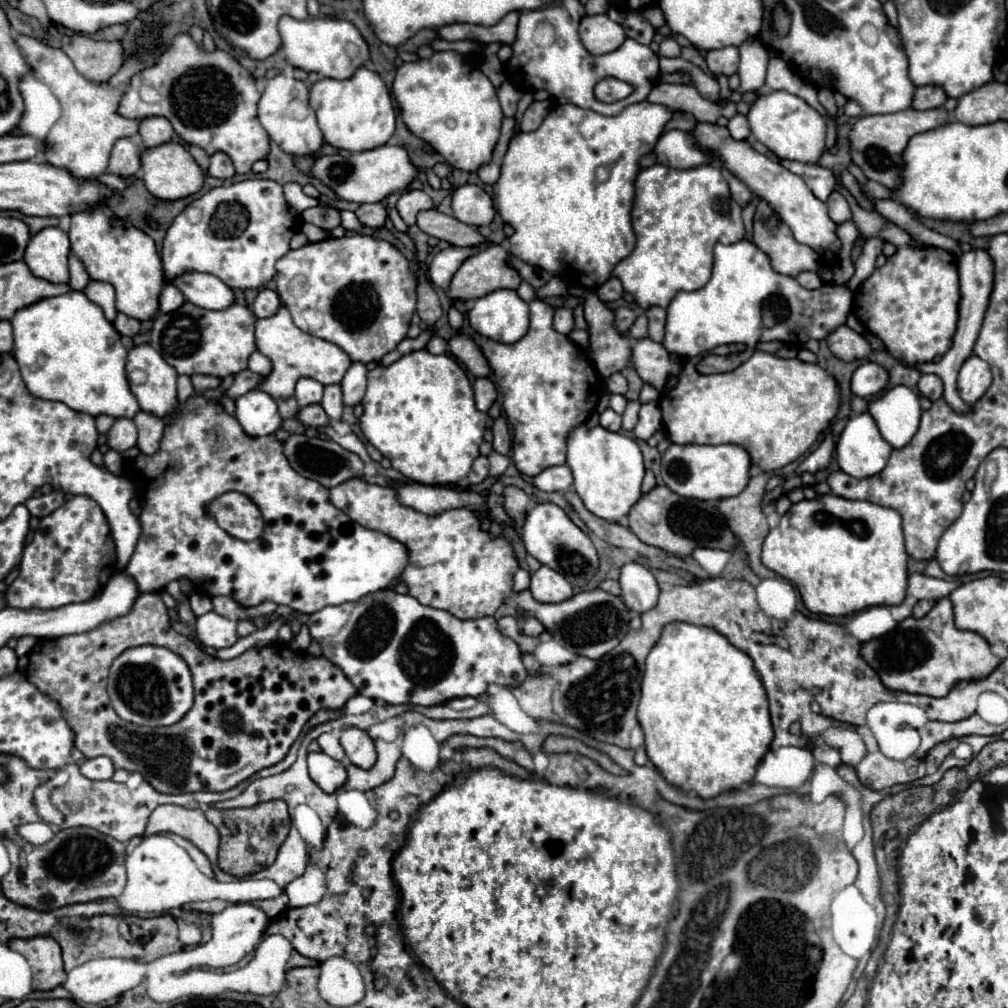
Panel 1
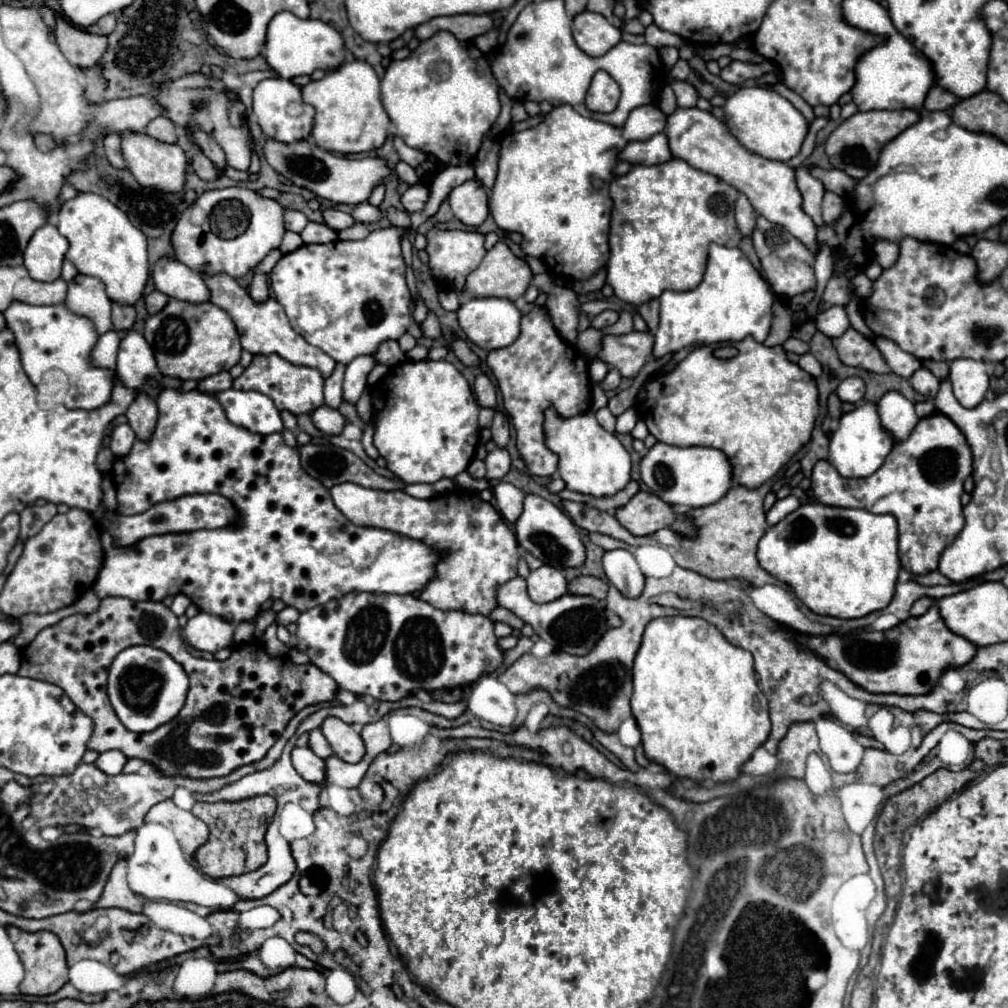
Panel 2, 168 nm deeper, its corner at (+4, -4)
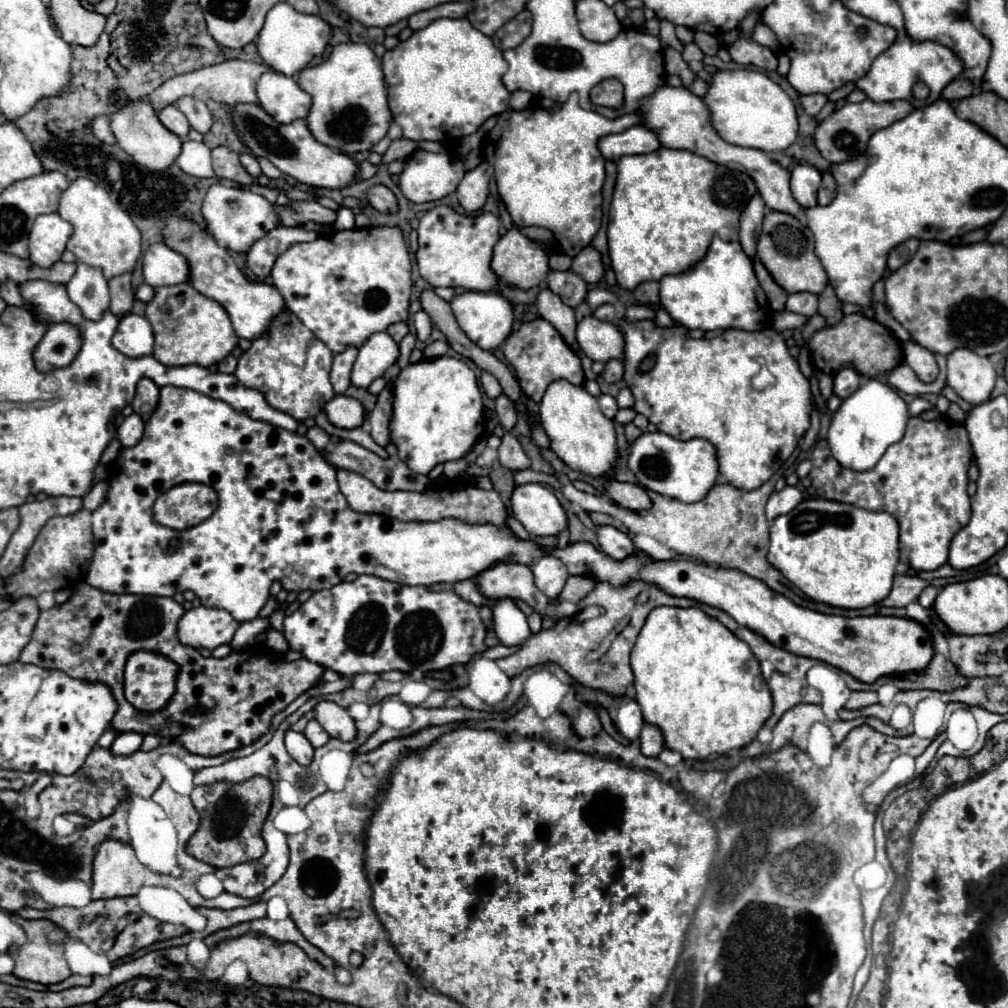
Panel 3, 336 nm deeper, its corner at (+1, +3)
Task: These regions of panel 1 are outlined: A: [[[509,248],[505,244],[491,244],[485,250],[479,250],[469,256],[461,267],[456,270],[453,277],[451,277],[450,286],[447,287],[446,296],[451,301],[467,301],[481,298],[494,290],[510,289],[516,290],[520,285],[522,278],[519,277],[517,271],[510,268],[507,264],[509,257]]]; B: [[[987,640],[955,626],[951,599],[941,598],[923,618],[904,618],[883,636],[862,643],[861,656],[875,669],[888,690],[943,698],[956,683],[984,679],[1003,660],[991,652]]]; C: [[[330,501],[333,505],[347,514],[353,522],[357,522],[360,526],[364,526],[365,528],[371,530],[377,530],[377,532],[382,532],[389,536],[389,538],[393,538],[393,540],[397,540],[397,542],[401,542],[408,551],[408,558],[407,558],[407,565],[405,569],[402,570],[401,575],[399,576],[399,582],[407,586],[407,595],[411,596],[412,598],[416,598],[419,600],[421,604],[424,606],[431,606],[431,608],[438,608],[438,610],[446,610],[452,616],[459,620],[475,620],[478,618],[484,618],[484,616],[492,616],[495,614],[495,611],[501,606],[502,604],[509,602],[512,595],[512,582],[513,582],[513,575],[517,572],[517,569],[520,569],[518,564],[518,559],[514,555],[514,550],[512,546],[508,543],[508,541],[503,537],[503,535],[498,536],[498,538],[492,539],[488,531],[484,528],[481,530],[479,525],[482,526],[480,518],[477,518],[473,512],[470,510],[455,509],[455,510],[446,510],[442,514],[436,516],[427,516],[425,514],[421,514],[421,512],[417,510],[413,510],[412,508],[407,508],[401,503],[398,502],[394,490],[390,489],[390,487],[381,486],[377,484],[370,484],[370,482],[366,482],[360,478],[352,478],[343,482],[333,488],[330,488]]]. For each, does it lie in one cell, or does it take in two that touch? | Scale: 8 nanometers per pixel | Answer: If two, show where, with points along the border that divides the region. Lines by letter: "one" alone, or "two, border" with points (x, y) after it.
A: one
B: one
C: one

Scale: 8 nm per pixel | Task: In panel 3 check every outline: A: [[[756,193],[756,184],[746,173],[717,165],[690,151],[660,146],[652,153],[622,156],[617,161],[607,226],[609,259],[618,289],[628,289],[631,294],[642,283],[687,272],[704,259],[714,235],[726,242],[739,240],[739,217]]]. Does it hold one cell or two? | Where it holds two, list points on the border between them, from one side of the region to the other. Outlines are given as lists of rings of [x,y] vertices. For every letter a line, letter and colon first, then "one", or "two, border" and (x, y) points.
A: one

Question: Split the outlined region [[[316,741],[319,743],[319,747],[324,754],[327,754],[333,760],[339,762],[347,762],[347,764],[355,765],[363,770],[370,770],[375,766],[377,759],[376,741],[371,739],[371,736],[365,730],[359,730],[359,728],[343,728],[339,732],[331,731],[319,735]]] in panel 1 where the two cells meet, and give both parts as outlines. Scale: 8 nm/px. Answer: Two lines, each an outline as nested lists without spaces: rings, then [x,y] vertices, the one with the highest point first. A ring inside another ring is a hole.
[[[343,728],[339,731],[341,746],[345,750],[346,762],[363,770],[370,770],[377,759],[376,741],[365,730]]]
[[[331,731],[321,734],[316,741],[319,743],[319,747],[324,754],[333,758],[333,760],[345,762],[346,754],[343,746],[341,746],[339,732]]]

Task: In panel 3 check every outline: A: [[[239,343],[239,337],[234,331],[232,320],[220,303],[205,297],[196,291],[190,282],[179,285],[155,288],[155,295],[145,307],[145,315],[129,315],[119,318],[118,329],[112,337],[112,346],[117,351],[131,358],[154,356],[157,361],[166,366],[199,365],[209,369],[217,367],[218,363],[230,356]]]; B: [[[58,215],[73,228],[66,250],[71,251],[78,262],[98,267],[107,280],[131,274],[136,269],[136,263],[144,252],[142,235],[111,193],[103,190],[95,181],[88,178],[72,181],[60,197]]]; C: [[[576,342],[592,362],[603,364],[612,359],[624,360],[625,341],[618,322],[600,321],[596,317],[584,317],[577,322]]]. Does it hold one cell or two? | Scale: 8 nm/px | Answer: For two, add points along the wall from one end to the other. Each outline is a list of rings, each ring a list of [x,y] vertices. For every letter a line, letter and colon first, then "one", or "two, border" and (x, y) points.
A: two, border (145, 315), (153, 335), (153, 355)
B: one
C: one

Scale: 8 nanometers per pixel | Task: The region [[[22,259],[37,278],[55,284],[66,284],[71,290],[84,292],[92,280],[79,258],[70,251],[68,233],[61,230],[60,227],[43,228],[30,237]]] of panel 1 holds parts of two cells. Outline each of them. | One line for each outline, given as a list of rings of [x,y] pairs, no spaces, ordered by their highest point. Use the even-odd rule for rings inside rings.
[[[48,227],[30,237],[22,259],[37,278],[69,285],[69,254],[68,233],[60,227]]]
[[[70,251],[68,257],[68,269],[70,275],[68,286],[70,289],[84,292],[92,278],[89,277],[89,273],[83,267],[82,262],[80,262],[79,258],[72,251]]]

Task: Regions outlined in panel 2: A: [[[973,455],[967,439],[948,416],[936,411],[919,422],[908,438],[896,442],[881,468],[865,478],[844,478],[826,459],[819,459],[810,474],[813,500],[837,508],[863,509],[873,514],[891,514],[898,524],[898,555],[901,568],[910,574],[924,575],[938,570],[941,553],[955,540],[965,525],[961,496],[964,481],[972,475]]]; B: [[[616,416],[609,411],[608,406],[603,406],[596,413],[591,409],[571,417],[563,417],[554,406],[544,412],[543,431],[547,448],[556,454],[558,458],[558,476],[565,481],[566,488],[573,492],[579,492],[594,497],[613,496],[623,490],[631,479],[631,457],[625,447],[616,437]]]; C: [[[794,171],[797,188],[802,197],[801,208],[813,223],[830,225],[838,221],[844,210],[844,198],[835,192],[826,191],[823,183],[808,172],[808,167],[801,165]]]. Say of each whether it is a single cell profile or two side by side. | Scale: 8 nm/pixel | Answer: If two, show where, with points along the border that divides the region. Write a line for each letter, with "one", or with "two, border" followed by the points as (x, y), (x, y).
A: one
B: two, border (596, 413), (596, 421), (605, 429), (614, 433)
C: two, border (826, 191), (821, 200), (821, 216), (824, 222)

